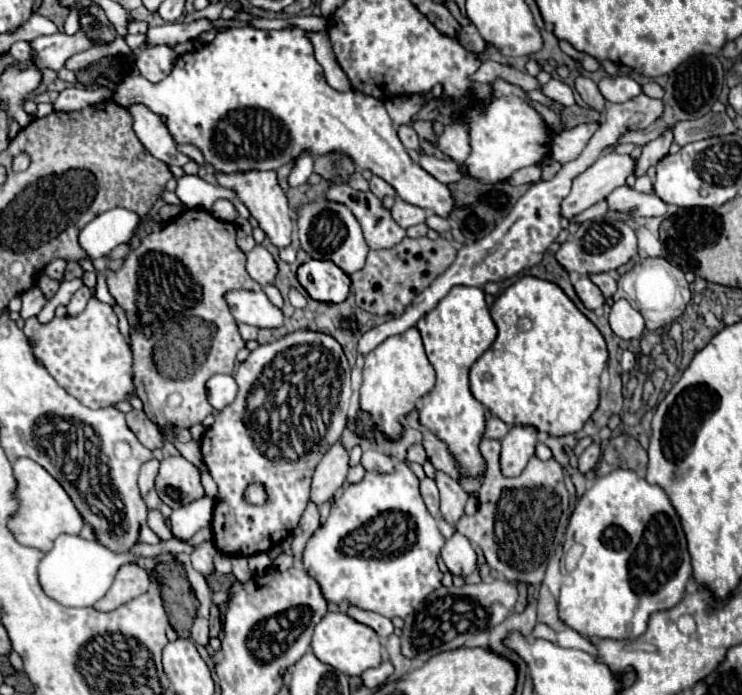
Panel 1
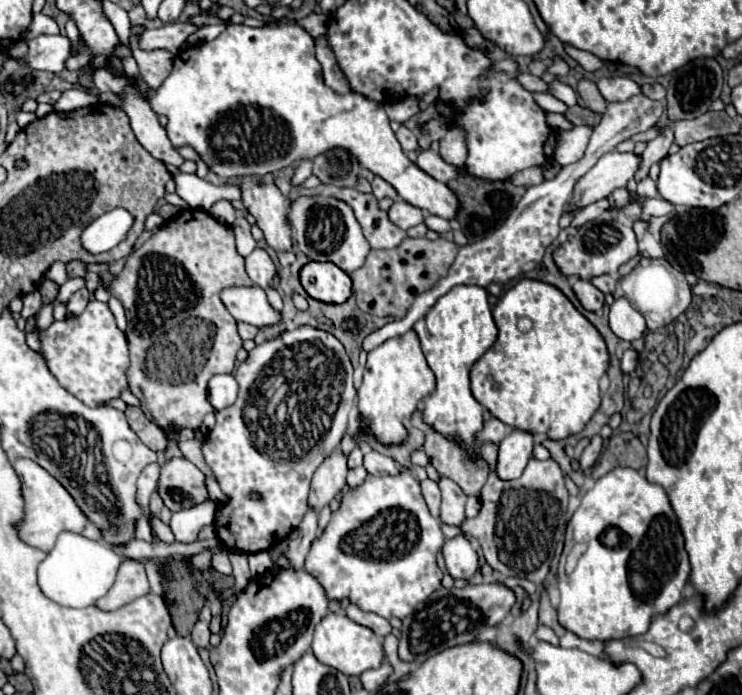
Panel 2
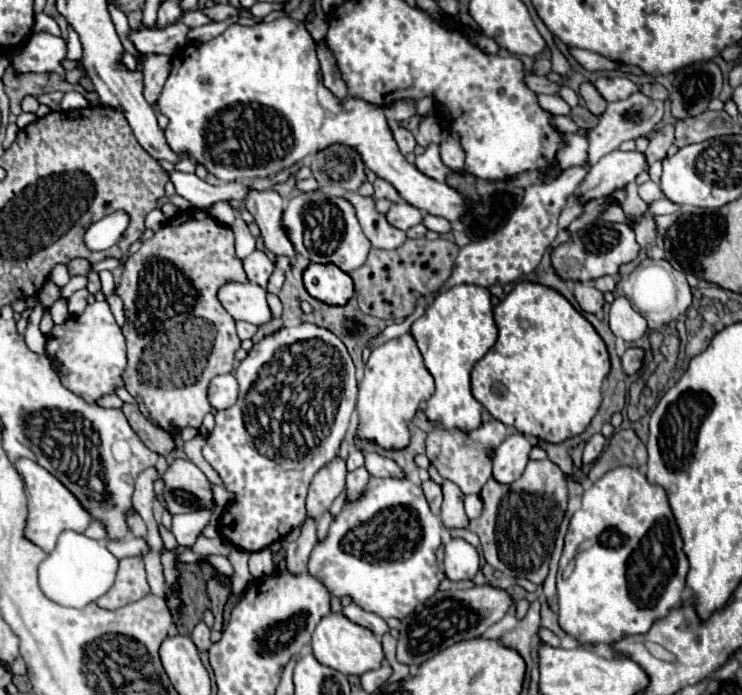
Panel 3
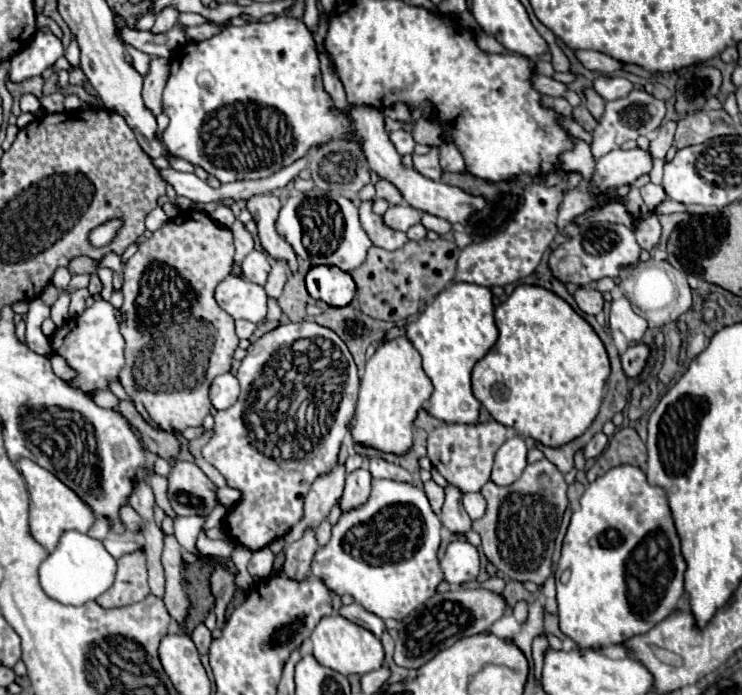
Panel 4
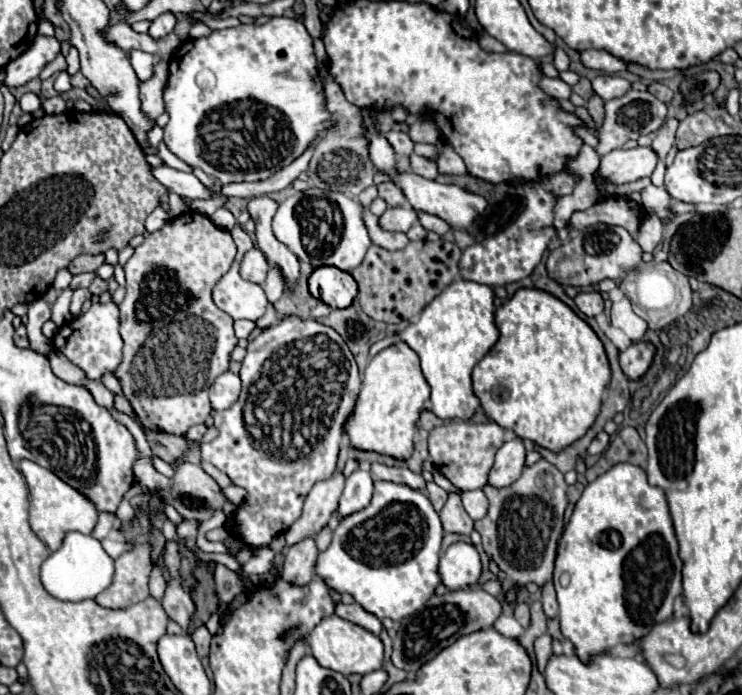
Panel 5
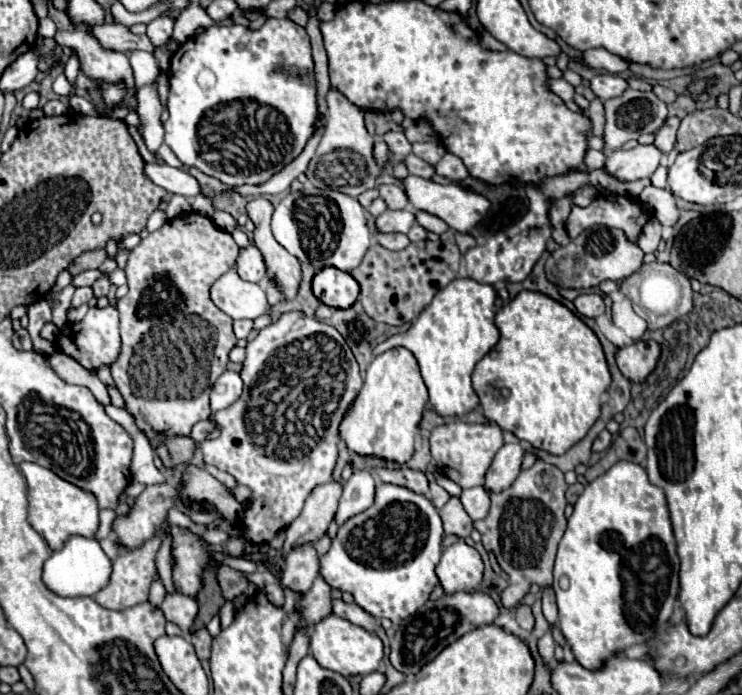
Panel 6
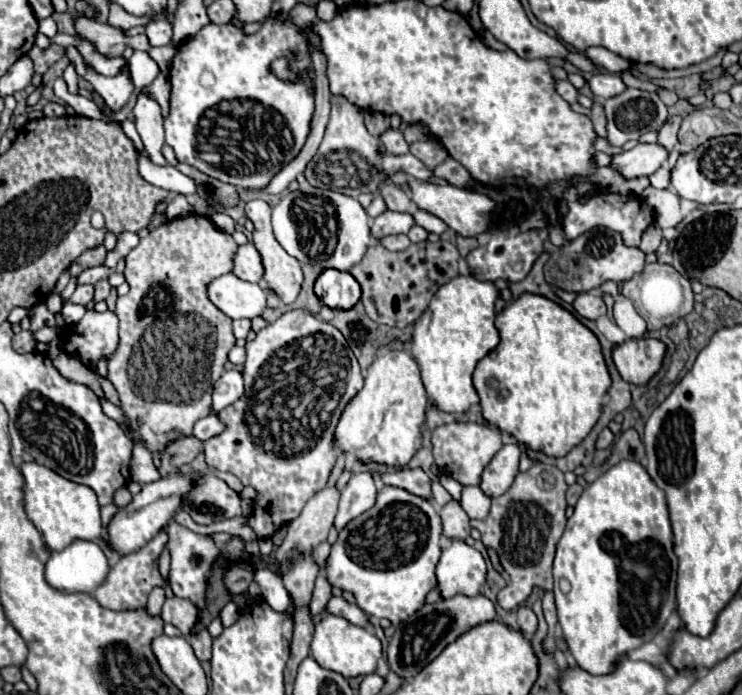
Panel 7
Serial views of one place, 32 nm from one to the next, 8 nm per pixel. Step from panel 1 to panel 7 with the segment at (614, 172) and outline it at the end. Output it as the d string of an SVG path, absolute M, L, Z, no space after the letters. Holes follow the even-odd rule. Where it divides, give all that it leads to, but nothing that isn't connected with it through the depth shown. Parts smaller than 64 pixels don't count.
M638 144L636 148L612 156L612 166L624 174L626 178L650 176L654 174L666 160L668 150L662 144Z

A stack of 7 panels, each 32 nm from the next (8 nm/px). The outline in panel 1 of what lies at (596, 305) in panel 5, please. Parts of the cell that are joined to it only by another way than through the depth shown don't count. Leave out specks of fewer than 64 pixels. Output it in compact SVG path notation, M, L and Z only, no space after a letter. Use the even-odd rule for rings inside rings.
M580 278L576 284L574 284L574 290L578 294L578 298L582 300L582 304L588 308L588 310L598 310L604 306L604 296L602 292L598 290L598 286L594 286L590 282L590 278Z

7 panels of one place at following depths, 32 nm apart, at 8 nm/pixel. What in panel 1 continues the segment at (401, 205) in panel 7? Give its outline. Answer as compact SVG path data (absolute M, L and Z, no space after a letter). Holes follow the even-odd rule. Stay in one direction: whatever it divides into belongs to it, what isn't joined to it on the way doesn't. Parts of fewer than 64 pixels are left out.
M372 176L372 180L370 180L370 190L372 190L372 194L374 194L376 198L396 196L396 190L394 190L388 182L384 182L380 176Z

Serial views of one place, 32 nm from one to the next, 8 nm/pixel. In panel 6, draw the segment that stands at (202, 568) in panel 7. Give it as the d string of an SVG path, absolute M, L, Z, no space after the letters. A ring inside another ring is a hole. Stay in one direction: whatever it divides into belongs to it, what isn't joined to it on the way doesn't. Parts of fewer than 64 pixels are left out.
M172 524L172 584L178 594L190 596L196 600L196 592L200 592L200 576L210 564L208 542L182 526Z

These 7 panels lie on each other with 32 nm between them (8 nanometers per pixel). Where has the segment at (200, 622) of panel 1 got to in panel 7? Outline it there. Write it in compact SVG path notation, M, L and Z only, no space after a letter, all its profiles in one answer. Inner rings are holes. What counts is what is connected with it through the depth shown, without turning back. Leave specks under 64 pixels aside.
M198 630L190 636L190 644L194 648L194 654L200 662L206 662L212 658L212 636L208 630Z

